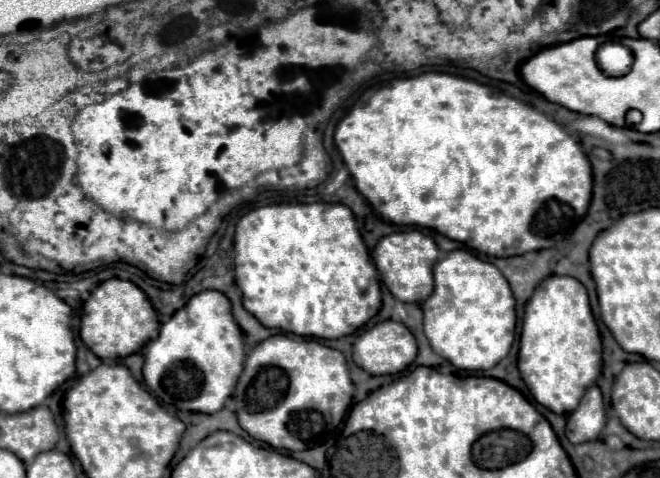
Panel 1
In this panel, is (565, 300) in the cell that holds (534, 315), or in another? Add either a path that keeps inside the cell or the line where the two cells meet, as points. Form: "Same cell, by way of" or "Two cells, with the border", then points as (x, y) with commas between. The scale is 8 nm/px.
Same cell, by way of (552, 314)

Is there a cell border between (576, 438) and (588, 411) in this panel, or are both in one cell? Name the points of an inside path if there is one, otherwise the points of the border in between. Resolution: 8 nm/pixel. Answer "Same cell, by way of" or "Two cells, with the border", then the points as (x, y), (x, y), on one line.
Same cell, by way of (579, 425)

